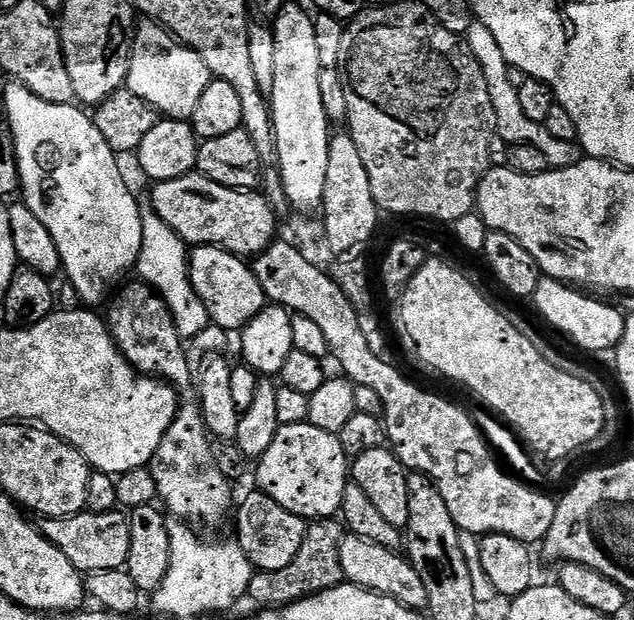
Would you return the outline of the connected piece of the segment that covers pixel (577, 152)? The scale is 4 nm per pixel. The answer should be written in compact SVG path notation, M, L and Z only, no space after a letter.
M477 22L473 26L469 26L465 39L469 50L473 50L473 54L483 67L485 83L489 85L489 98L493 102L493 114L497 114L497 126L495 127L497 135L503 138L509 146L532 144L539 147L545 154L545 158L549 158L552 169L568 168L578 160L584 159L585 153L576 141L561 142L561 138L553 138L553 134L549 134L546 124L533 122L523 113L521 101L517 99L519 90L514 89L508 79L511 65L507 63L505 54L501 54L501 46L497 46L497 38L493 38L493 30L489 30L489 26Z

